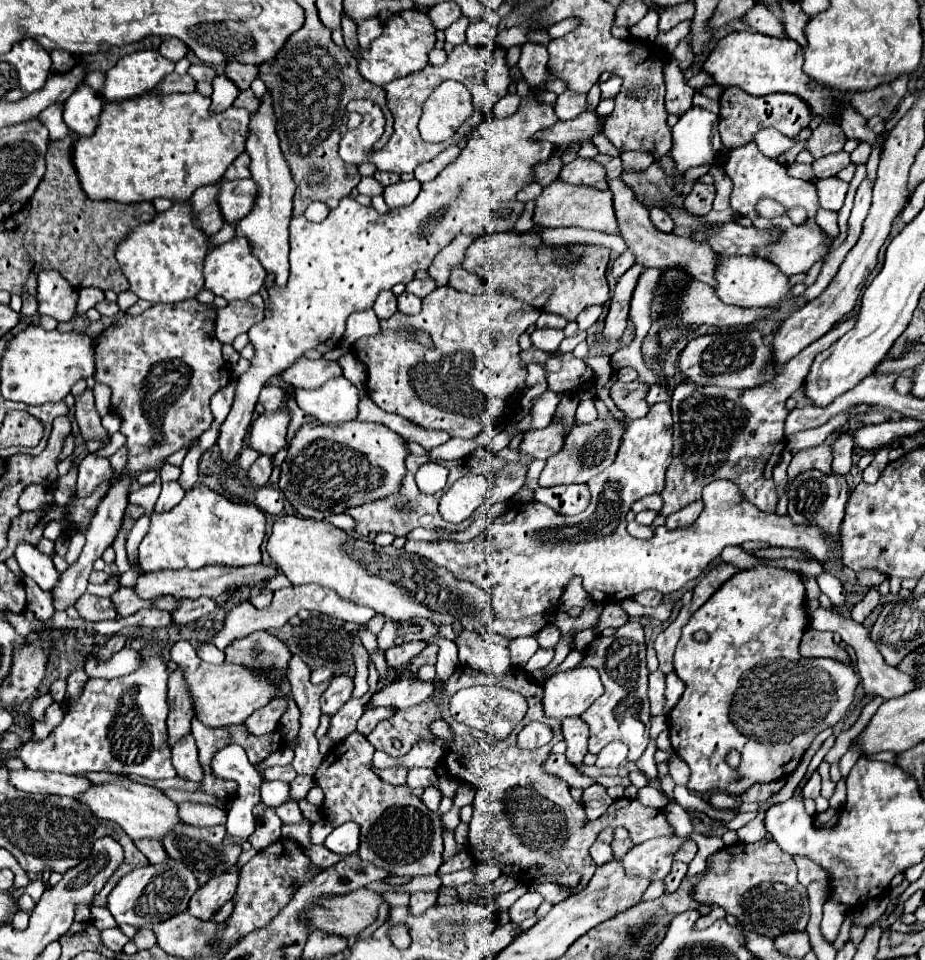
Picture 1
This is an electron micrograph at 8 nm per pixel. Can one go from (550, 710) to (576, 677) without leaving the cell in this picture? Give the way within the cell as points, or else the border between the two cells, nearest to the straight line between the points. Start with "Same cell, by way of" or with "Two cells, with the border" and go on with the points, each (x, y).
Same cell, by way of (550, 704)

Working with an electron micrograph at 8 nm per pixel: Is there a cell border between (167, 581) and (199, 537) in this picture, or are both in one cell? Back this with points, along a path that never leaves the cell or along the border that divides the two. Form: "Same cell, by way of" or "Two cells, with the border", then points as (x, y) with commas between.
Two cells, with the border (144, 573), (167, 571), (168, 569), (180, 570), (183, 568), (199, 570), (199, 568), (215, 564), (240, 568), (262, 562)

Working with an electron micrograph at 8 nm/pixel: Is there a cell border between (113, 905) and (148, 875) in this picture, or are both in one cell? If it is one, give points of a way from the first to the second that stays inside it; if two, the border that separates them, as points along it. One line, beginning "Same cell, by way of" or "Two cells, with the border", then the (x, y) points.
Same cell, by way of (132, 895)

